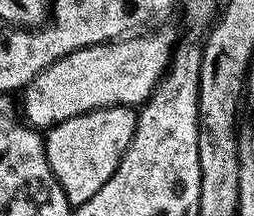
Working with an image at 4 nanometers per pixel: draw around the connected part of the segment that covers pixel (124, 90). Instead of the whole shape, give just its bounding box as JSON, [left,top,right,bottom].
[24,32,174,129]

